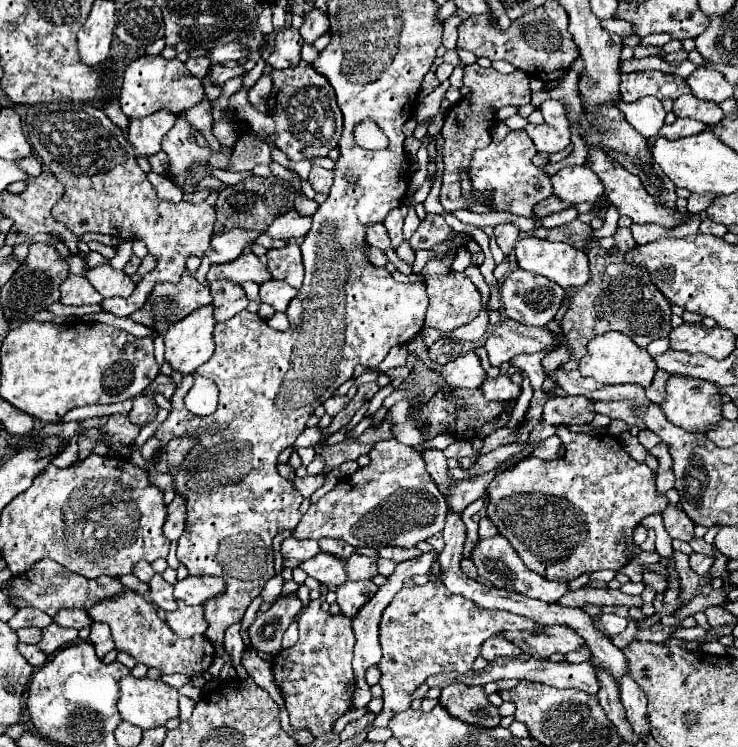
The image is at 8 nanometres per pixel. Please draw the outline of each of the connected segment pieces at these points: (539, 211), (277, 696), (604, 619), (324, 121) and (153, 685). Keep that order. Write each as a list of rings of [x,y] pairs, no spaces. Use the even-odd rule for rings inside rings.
[[[552,195],[552,197],[544,199],[544,201],[540,201],[538,205],[534,205],[534,213],[536,213],[536,215],[540,215],[540,217],[546,217],[546,215],[558,213],[558,211],[568,209],[568,207],[572,207],[572,205],[570,205],[570,203],[566,203],[566,201],[562,201],[562,199],[558,199],[556,195]]]
[[[252,649],[252,651],[242,659],[242,665],[244,665],[246,671],[250,673],[250,677],[252,677],[262,689],[268,689],[268,695],[282,707],[282,705],[284,705],[284,699],[282,699],[280,689],[278,689],[276,683],[274,683],[274,677],[272,677],[272,671],[270,671],[270,663],[266,663],[264,659],[260,659],[258,653]]]
[[[600,613],[598,617],[592,617],[592,621],[594,621],[594,623],[598,621],[598,623],[604,627],[604,631],[610,633],[610,635],[622,633],[622,631],[626,629],[626,625],[628,625],[628,619],[618,617],[618,615],[614,615],[614,613]]]
[[[300,61],[296,67],[272,71],[272,93],[268,97],[268,113],[276,123],[276,147],[290,159],[314,159],[328,155],[338,145],[342,133],[342,111],[336,105],[332,85],[312,65]]]
[[[124,677],[120,681],[118,711],[124,721],[140,729],[156,729],[178,717],[178,691],[160,679]]]

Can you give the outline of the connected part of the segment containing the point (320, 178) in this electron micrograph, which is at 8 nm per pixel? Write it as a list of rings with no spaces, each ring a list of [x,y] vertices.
[[[312,167],[308,181],[316,193],[328,193],[332,187],[332,173],[328,169],[322,169],[322,167]]]

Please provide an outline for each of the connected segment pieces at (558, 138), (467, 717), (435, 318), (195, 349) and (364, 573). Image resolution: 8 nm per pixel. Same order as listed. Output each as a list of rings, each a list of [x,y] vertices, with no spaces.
[[[550,99],[540,105],[540,111],[544,115],[544,123],[526,125],[526,131],[534,141],[536,149],[546,153],[556,153],[566,149],[570,143],[570,129],[568,129],[564,107],[558,101]]]
[[[452,683],[442,689],[438,701],[454,719],[468,725],[498,727],[502,721],[498,707],[488,701],[482,687]]]
[[[450,271],[446,275],[426,275],[424,283],[426,283],[426,293],[430,297],[430,305],[428,305],[428,313],[424,321],[426,327],[434,327],[440,331],[452,331],[460,325],[470,323],[482,309],[482,295],[478,287],[464,273]]]
[[[204,305],[172,325],[164,335],[166,361],[180,373],[194,373],[214,353],[214,307]]]
[[[354,553],[348,559],[348,565],[346,565],[348,579],[358,581],[358,579],[370,579],[370,577],[374,577],[378,573],[376,571],[376,561],[378,561],[378,557],[364,557],[364,555],[356,555]]]

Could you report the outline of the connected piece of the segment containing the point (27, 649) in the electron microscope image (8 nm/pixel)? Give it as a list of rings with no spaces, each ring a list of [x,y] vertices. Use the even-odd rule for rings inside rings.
[[[18,643],[18,651],[26,657],[26,661],[32,665],[32,667],[42,667],[46,663],[46,655],[36,647],[36,645],[28,645],[28,643]]]

